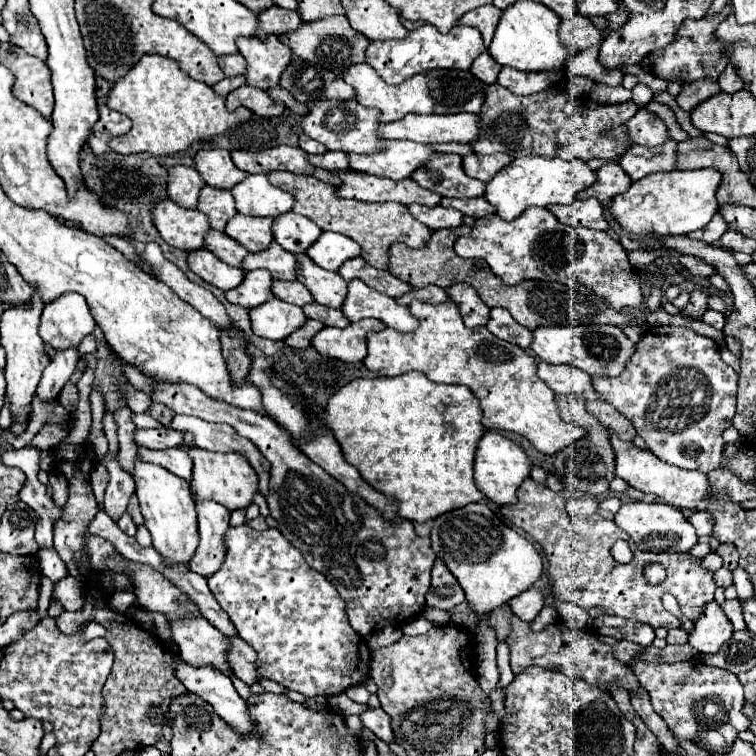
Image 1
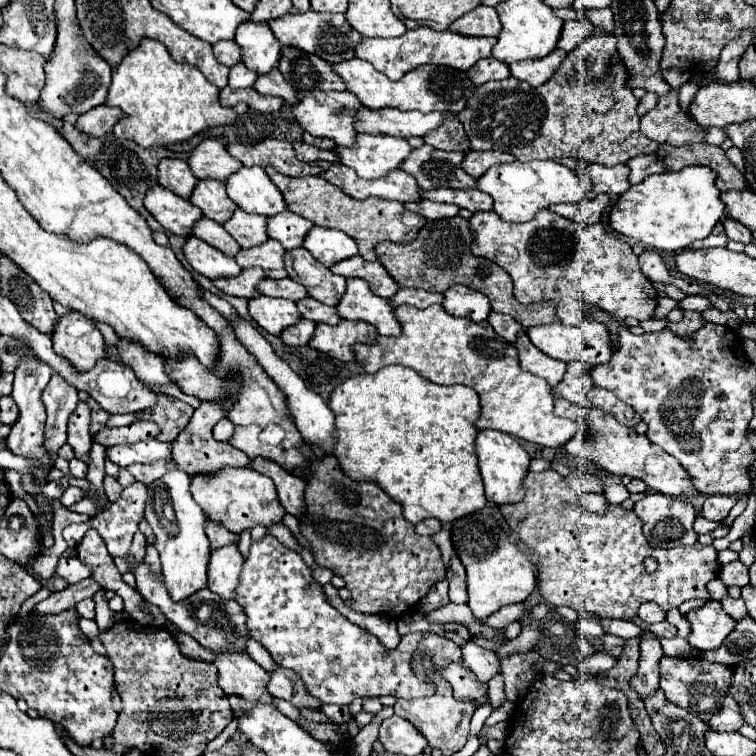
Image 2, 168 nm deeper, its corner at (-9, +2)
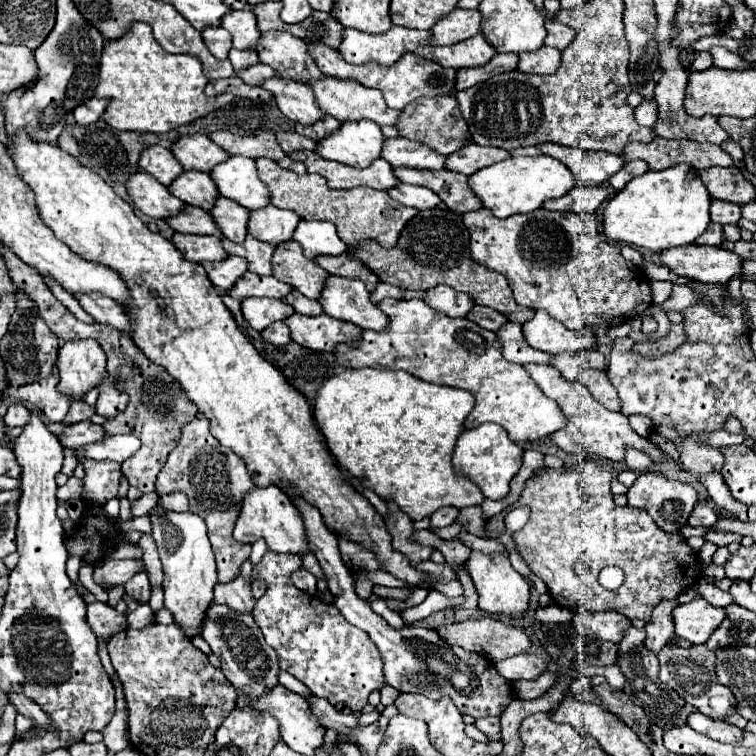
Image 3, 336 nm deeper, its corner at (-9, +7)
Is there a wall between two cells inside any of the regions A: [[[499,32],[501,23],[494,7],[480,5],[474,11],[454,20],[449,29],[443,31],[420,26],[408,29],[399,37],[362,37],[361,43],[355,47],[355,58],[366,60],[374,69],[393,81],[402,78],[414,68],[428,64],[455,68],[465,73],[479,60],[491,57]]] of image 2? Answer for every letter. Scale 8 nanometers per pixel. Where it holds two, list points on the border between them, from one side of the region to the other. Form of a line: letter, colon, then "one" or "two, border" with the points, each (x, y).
A: two, border (449, 30), (463, 35), (495, 37)

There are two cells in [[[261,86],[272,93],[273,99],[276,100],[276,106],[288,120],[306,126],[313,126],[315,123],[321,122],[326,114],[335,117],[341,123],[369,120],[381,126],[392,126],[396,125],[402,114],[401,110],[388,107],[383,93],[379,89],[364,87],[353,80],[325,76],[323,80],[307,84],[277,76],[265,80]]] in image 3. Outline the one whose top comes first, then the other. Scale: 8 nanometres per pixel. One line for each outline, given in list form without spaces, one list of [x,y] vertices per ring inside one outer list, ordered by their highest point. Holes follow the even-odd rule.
[[[277,76],[265,80],[261,86],[272,93],[276,106],[283,115],[296,124],[313,126],[327,114],[321,109],[321,104],[318,104],[313,88],[307,83]]]
[[[325,76],[325,79],[318,82],[309,82],[309,85],[313,88],[318,104],[321,104],[321,109],[331,117],[338,119],[338,122],[369,120],[381,126],[392,126],[396,125],[398,119],[401,118],[402,111],[388,107],[383,93],[379,89],[371,89],[353,80],[341,80],[332,76]]]

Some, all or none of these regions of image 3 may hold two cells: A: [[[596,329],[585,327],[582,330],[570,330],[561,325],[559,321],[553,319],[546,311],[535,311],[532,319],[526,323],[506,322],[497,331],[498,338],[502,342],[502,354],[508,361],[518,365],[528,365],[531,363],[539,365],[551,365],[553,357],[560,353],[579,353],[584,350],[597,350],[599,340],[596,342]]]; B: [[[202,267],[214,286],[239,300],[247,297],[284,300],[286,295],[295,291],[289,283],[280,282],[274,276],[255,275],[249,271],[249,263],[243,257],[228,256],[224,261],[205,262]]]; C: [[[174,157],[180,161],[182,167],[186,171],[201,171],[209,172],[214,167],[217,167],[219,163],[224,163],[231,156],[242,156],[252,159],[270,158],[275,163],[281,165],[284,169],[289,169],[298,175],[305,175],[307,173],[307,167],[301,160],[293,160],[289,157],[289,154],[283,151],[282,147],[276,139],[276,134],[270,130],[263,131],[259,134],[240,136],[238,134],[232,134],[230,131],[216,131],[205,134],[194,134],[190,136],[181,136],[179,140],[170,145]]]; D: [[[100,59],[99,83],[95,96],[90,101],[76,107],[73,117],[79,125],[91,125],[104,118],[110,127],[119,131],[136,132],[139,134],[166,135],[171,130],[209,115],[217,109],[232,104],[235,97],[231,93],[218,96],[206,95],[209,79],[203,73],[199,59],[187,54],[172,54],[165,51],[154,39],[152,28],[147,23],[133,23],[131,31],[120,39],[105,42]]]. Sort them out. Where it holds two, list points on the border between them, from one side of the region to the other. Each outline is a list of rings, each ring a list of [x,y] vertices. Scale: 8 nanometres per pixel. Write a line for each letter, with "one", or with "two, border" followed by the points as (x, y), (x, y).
A: two, border (522, 325), (523, 336), (534, 348), (550, 352), (554, 355)
B: two, border (248, 271), (236, 282), (226, 291)
C: two, border (209, 135), (209, 138), (214, 143), (221, 146), (231, 155)
D: two, border (95, 96), (108, 99), (107, 107), (101, 115), (102, 117)

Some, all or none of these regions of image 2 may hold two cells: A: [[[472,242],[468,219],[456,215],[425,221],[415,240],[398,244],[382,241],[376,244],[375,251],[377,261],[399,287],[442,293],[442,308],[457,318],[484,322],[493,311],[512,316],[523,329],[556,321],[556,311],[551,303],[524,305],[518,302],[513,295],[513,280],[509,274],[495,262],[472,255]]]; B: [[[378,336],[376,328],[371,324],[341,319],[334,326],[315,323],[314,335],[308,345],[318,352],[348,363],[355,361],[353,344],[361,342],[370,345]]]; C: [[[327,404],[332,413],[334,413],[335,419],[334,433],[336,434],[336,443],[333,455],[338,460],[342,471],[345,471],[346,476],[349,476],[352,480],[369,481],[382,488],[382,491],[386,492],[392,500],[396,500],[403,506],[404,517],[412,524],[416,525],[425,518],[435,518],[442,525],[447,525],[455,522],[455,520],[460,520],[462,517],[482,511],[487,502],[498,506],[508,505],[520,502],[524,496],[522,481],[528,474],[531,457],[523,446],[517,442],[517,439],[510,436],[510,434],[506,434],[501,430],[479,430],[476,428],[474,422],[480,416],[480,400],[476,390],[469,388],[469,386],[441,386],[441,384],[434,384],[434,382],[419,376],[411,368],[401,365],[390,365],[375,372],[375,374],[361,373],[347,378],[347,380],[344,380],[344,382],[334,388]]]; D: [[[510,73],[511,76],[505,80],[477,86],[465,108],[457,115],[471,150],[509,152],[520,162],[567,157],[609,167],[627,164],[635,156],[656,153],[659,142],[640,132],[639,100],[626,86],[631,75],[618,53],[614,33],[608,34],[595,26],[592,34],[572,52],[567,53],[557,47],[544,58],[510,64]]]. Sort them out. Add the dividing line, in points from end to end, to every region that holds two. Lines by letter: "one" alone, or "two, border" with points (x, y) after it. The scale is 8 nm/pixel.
A: two, border (442, 293), (452, 284), (468, 285), (473, 289), (478, 289), (487, 297), (492, 310)
B: one
C: two, border (479, 430), (475, 435), (474, 451), (487, 501)
D: two, border (567, 53), (560, 66), (547, 81), (540, 85), (533, 86), (513, 75), (511, 76)

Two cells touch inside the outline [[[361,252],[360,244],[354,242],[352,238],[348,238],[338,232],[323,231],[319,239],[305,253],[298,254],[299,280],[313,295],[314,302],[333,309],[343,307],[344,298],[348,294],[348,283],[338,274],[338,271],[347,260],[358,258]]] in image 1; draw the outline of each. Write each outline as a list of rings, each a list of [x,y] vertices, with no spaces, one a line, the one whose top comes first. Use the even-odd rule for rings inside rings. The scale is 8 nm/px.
[[[323,231],[319,239],[304,254],[320,268],[338,272],[347,260],[358,258],[361,252],[360,244],[354,242],[352,238],[338,232]]]
[[[298,254],[299,280],[313,295],[314,302],[333,309],[340,309],[348,294],[348,283],[338,272],[317,266],[307,254]]]

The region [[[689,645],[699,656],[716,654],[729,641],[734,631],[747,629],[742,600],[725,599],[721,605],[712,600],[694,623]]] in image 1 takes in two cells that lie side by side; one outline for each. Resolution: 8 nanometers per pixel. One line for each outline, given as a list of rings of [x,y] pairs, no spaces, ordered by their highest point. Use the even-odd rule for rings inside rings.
[[[725,599],[721,603],[721,609],[724,610],[726,618],[731,621],[734,631],[747,629],[747,623],[744,619],[742,600]]]
[[[715,600],[705,606],[705,611],[702,611],[694,625],[694,630],[689,633],[688,643],[699,656],[716,654],[734,634],[731,621]]]

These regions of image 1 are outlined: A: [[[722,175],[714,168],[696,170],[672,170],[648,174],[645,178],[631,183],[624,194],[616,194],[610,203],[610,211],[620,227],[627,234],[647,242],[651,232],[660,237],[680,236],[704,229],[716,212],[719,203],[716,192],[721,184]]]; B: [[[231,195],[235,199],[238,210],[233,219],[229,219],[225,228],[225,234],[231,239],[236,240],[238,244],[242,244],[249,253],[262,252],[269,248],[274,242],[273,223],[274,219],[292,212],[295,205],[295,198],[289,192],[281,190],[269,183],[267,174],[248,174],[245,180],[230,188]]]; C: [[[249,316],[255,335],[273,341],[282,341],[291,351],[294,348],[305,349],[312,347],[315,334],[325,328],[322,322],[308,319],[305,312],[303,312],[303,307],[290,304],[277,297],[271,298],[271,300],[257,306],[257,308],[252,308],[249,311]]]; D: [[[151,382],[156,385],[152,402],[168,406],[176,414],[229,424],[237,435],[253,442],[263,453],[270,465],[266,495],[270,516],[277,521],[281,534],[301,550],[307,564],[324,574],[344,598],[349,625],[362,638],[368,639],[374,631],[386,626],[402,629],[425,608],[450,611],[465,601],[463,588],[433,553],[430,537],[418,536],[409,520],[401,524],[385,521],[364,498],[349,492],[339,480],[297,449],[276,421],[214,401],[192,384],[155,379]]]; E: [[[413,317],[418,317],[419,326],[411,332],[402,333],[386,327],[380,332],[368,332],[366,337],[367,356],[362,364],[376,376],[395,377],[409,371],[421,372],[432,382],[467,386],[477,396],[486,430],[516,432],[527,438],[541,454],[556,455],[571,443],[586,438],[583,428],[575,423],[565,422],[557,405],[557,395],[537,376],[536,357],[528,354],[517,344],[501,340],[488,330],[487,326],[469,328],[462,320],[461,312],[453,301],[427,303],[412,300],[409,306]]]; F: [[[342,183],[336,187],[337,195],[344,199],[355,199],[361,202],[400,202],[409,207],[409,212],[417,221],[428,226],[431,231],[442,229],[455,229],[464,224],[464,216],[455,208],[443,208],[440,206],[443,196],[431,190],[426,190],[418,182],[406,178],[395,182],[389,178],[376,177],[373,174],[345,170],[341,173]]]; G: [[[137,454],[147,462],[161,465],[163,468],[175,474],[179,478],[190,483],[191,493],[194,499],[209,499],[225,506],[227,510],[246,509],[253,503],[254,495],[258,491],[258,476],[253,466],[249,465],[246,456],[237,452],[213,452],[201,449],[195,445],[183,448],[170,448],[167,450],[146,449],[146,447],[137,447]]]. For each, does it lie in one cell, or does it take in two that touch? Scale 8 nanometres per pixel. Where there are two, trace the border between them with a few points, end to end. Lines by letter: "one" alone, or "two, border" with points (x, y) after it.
A: one
B: two, border (238, 214), (270, 216), (273, 219)
C: two, border (307, 318), (295, 329), (283, 342)
D: two, border (437, 558), (432, 565), (430, 582), (424, 595), (427, 607)
E: one
F: two, border (439, 205), (431, 207), (414, 202), (408, 206)
G: two, border (186, 447), (186, 453), (192, 460), (190, 482)

